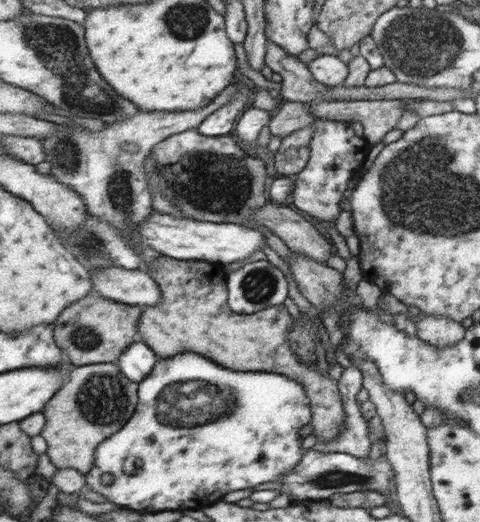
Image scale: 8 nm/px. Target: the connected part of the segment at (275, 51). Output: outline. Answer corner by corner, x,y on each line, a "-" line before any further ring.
267,42
263,61
273,73
281,76
280,96
290,102
310,103
320,99
320,93
333,87
316,82
307,65
288,55
282,48

